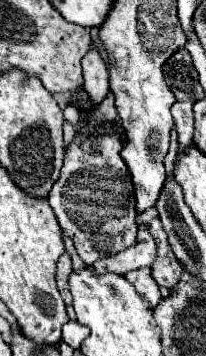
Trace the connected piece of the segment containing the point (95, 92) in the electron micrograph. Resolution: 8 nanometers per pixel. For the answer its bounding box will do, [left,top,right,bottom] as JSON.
[83,45,109,105]

